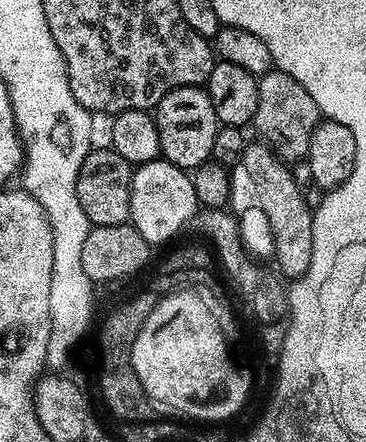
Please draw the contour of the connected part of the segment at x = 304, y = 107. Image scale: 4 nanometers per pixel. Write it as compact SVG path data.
M277 69L269 71L267 75L258 79L258 100L256 101L256 113L254 114L253 130L258 130L258 135L263 144L269 147L271 151L282 161L302 161L305 160L312 135L320 122L320 112L316 101L312 101L312 93L300 85L300 81L292 81L288 73Z

